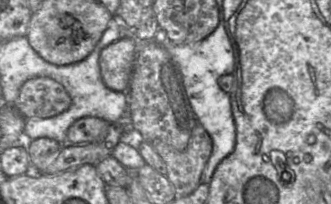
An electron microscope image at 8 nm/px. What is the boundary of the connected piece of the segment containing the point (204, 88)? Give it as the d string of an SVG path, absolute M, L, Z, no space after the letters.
M219 20L217 28L205 39L186 45L178 45L161 34L154 39L160 42L180 67L189 101L199 120L212 139L211 155L202 173L202 183L209 184L218 164L232 153L236 143L236 129L230 95L224 92L218 79L234 71L234 53L228 37L225 20Z

